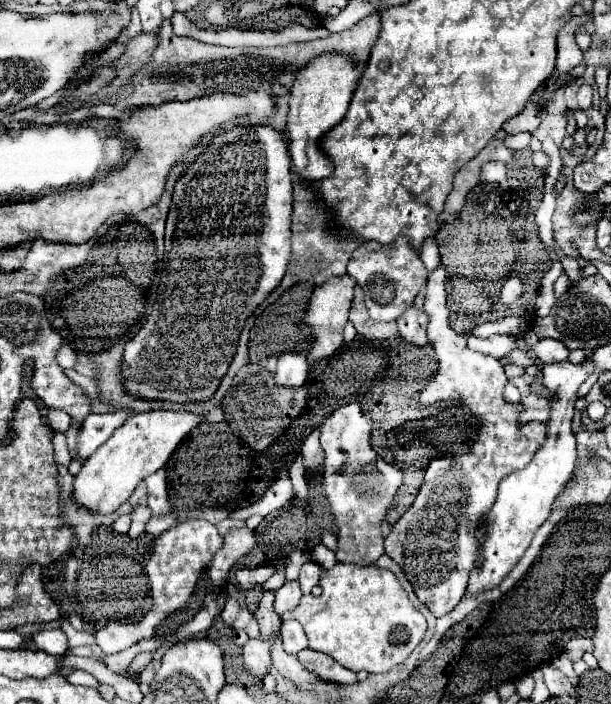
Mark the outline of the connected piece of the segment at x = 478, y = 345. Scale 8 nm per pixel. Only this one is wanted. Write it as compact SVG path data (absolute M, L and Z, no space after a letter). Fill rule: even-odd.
M469 336L467 344L471 350L485 352L485 354L491 354L495 358L501 358L515 348L515 336L489 336L489 338Z

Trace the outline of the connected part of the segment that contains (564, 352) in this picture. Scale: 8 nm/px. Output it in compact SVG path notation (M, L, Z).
M545 338L539 340L531 352L545 364L553 364L553 362L563 362L569 356L569 350L565 348L565 344L561 344L561 340L553 340L553 338Z

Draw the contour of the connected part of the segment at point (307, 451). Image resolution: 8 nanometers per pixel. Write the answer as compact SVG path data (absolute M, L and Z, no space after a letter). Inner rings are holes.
M315 428L303 442L301 450L305 454L305 468L307 470L315 470L323 464L323 450L321 450L321 444L319 444L319 436L321 436L321 428Z

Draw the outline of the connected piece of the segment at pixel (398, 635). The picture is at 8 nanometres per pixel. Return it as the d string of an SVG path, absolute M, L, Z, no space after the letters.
M335 564L321 572L321 588L321 596L305 594L287 618L303 624L309 648L327 652L353 672L389 672L415 650L427 630L425 616L411 604L397 576L375 564Z

